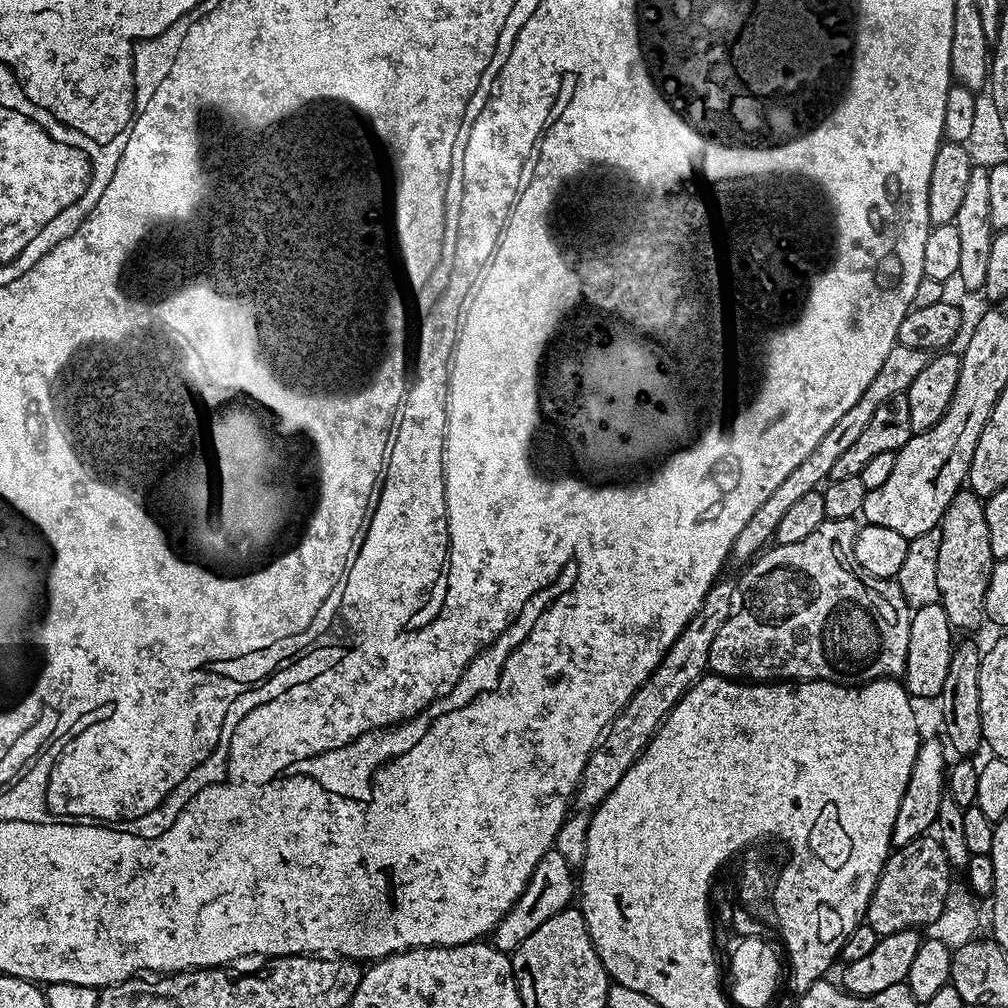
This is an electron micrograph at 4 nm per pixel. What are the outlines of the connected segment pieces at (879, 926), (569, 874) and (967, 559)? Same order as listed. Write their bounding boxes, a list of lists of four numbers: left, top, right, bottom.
[[867,834,954,936],[490,850,577,953],[938,490,994,632]]

